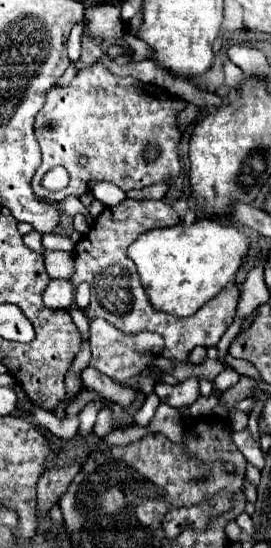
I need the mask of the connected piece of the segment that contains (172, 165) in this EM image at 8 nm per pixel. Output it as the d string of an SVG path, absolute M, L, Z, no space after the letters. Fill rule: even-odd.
M92 63L92 65L84 67L72 79L70 85L66 85L66 87L54 85L46 95L44 107L36 115L34 131L36 131L36 139L42 147L42 165L36 169L36 173L32 177L32 191L36 193L36 197L42 197L50 203L58 203L58 201L66 199L68 195L80 197L84 193L90 193L92 187L100 181L114 183L122 191L142 189L142 187L162 183L162 181L174 183L180 173L180 161L178 161L178 153L176 153L176 145L180 141L180 131L176 129L176 113L184 107L186 107L184 99L174 99L166 91L162 91L154 85L146 85L136 77L118 77L118 75L110 73L104 67L104 63ZM150 147L158 149L158 157L154 161L144 159L144 151ZM78 155L88 157L86 167L80 167L76 163ZM54 165L62 165L70 173L68 187L64 191L56 191L56 193L46 191L40 185L40 179L44 177L44 173L48 169L52 169Z

